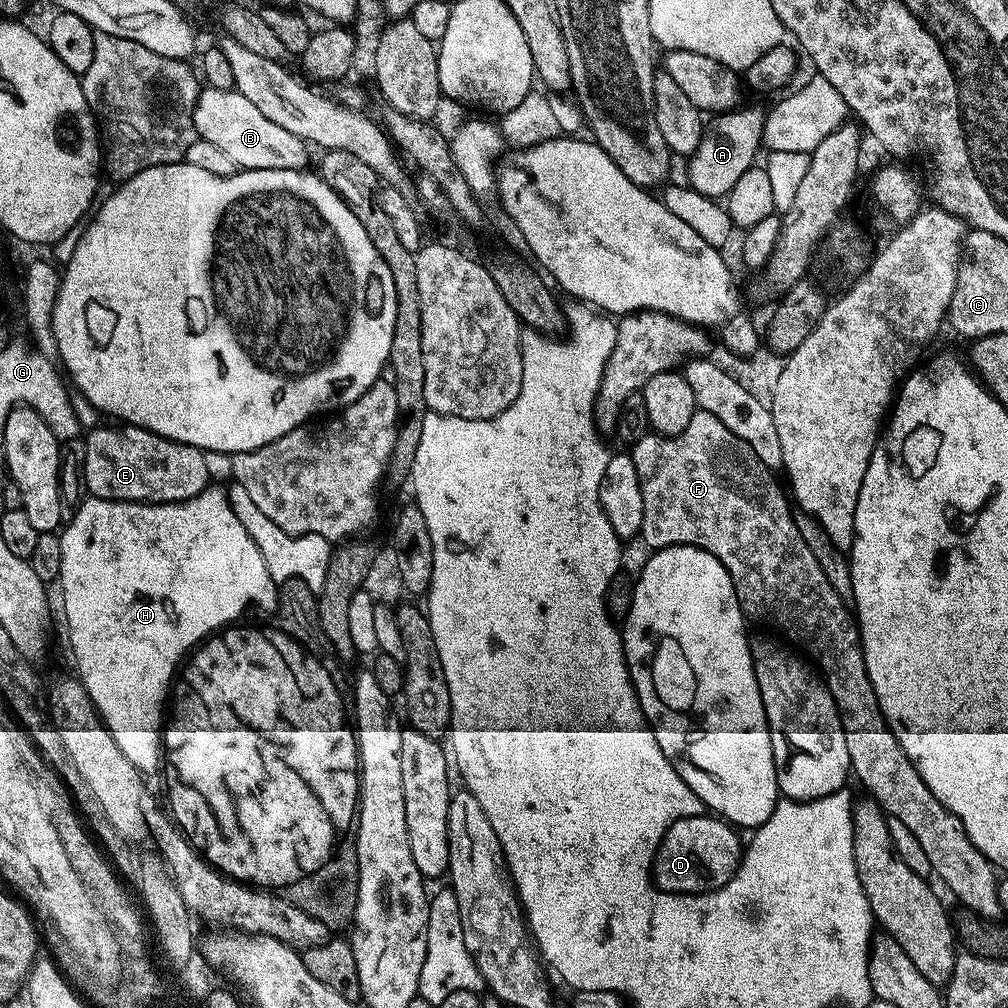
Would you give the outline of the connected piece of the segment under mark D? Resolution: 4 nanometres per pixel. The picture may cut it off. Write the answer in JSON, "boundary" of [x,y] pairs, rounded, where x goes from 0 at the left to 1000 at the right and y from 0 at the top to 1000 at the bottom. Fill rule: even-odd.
{"boundary":[[[702,808],[668,815],[649,845],[650,880],[669,889],[697,889],[720,879],[736,849],[736,837],[734,841],[733,831],[725,824],[729,825],[717,813]]]}

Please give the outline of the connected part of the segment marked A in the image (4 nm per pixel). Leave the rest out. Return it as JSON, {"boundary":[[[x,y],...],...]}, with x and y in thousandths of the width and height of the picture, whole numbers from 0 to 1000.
{"boundary":[[[750,107],[747,111],[731,109],[714,113],[698,128],[698,136],[692,141],[687,154],[682,156],[682,182],[692,192],[707,196],[721,195],[736,173],[740,173],[750,162],[750,150],[755,150],[758,133],[759,108]]]}

